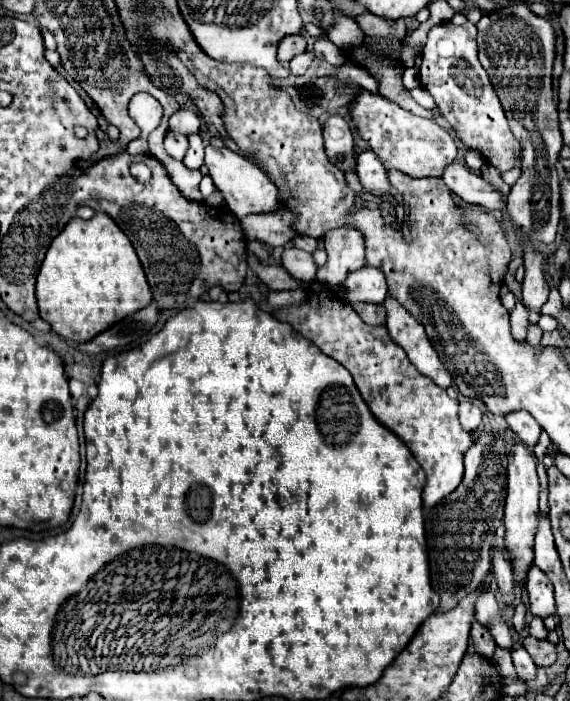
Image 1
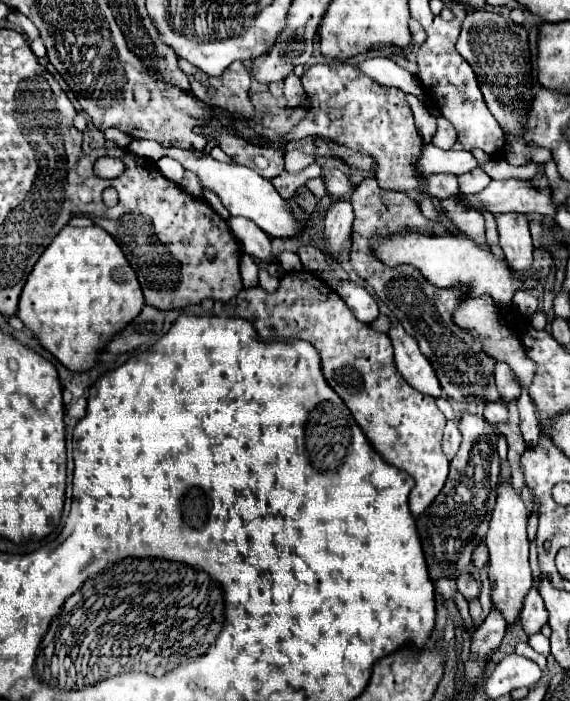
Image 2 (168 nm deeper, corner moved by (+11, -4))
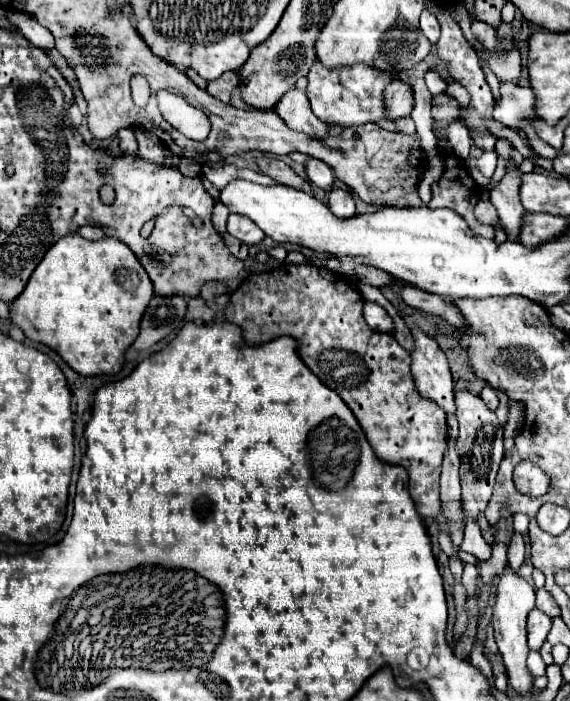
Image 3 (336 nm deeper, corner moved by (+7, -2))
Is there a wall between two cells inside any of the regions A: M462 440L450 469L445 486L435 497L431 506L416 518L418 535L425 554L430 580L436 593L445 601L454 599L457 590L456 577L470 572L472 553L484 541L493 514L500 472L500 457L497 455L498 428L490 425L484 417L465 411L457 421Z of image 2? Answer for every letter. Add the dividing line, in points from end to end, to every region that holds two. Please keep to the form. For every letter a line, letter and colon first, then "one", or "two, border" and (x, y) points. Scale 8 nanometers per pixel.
A: one

